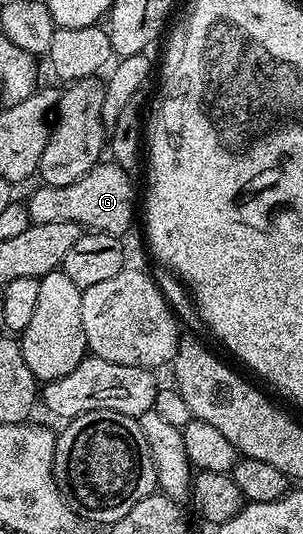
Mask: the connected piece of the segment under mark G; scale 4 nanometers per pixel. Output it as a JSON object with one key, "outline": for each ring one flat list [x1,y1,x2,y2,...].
{"outline":[[101,163,93,167,86,175,82,175,82,179,78,179,66,187,41,184,40,189,34,190,32,198,27,198,26,201,31,224,41,225,42,223,66,223,69,221,88,231,124,235,124,232,132,225,132,212,135,209,137,212,138,209,138,201,135,201,136,193,132,190,132,181,128,177,131,177,129,170,123,169,120,165]]}

